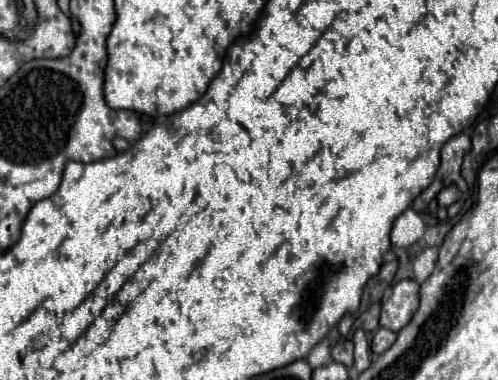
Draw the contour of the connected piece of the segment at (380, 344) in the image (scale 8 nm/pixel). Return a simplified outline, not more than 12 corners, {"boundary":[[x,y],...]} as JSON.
{"boundary":[[380,328],[372,338],[372,354],[378,356],[388,350],[396,334]]}

